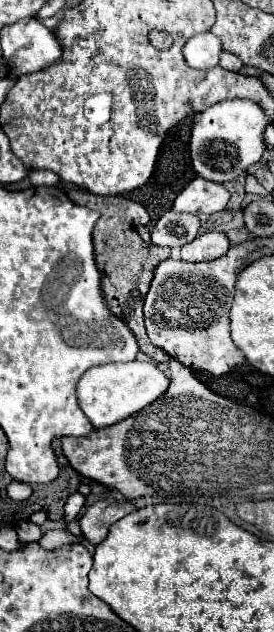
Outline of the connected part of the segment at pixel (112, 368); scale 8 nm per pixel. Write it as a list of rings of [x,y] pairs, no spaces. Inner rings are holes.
[[[147,361],[107,363],[107,365],[91,367],[83,373],[83,377],[77,381],[77,399],[79,399],[81,411],[89,417],[93,427],[101,429],[117,421],[123,421],[131,413],[143,409],[145,405],[155,401],[159,395],[163,395],[167,385],[169,385],[169,379],[153,363],[147,363]]]

